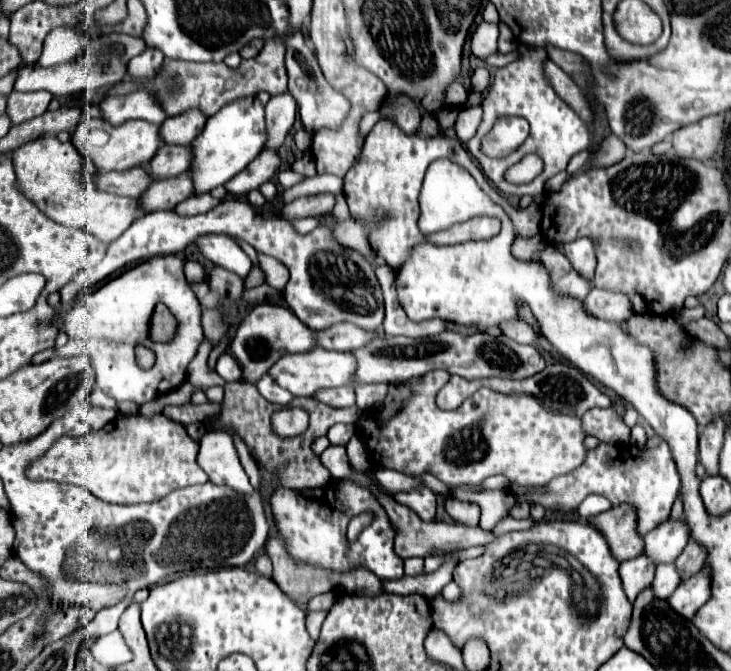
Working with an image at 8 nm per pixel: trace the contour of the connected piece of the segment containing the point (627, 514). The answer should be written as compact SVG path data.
M632 504L614 506L590 520L608 538L618 562L636 558L644 552L644 536L638 532L638 516Z

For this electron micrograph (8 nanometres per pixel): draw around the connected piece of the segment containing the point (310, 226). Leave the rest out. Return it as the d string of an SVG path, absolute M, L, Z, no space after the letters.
M306 218L306 220L292 220L290 224L298 234L308 234L318 226L318 220L316 218Z

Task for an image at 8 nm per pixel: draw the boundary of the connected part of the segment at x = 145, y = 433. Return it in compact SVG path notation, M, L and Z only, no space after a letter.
M128 414L108 422L102 430L74 438L60 436L50 450L28 464L26 476L36 482L56 480L78 484L96 498L112 504L154 502L164 494L208 482L208 474L198 466L198 442L194 442L180 422L164 414Z

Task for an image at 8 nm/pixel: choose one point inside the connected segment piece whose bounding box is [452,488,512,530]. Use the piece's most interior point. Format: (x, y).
(494, 504)

